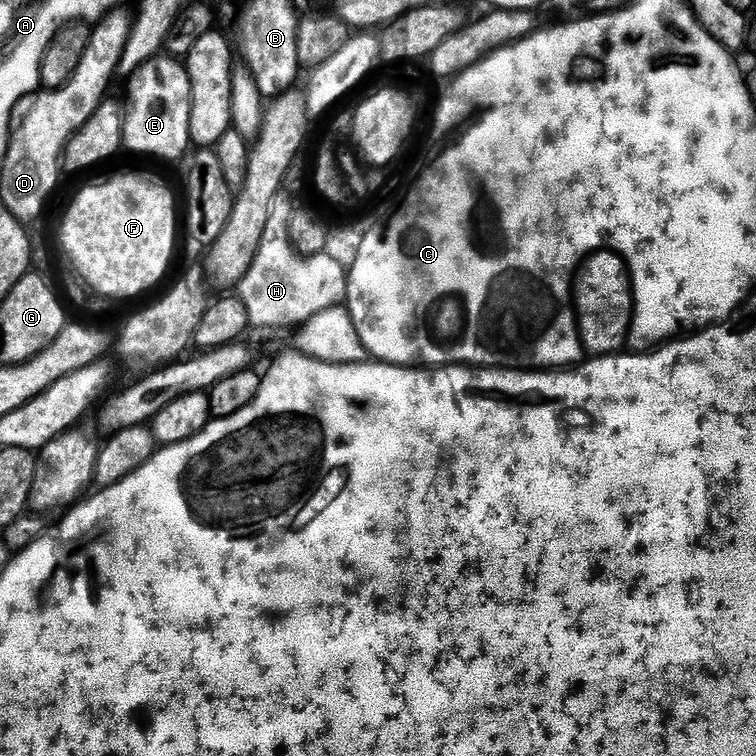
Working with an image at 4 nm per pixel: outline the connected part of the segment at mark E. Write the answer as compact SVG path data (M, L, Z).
M160 54L145 61L131 73L128 84L128 108L124 112L125 149L144 156L161 156L176 160L190 148L190 118L192 117L192 85L188 69L179 59Z

